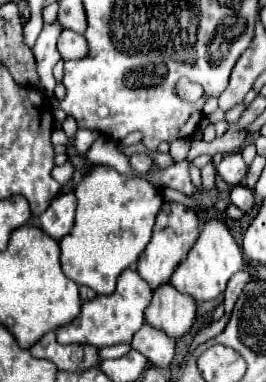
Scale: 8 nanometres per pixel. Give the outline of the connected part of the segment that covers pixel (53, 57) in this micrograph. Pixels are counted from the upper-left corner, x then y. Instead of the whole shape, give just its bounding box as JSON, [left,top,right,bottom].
[32,19,62,97]

